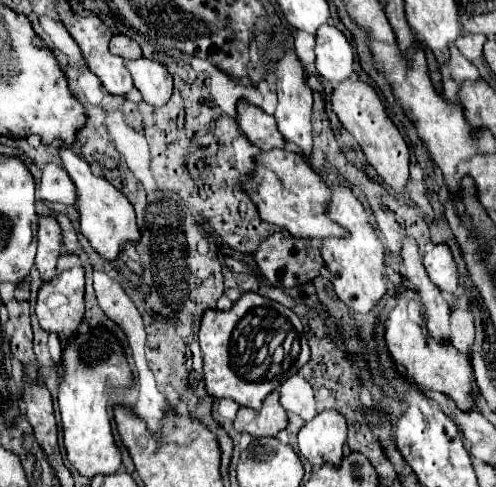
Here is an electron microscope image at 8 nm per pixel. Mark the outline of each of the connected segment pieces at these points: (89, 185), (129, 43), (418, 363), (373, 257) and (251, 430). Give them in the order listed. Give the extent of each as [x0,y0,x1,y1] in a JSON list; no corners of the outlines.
[[60,148,140,262],[110,34,142,60],[386,290,474,410],[322,182,386,314],[236,390,288,436]]

